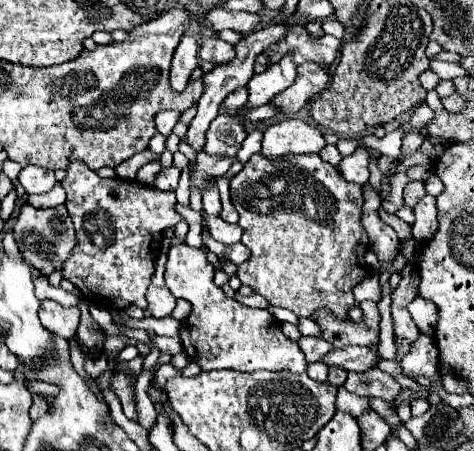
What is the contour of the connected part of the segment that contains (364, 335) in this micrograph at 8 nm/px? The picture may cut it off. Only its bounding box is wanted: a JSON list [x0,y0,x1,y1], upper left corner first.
[314,301,380,347]

